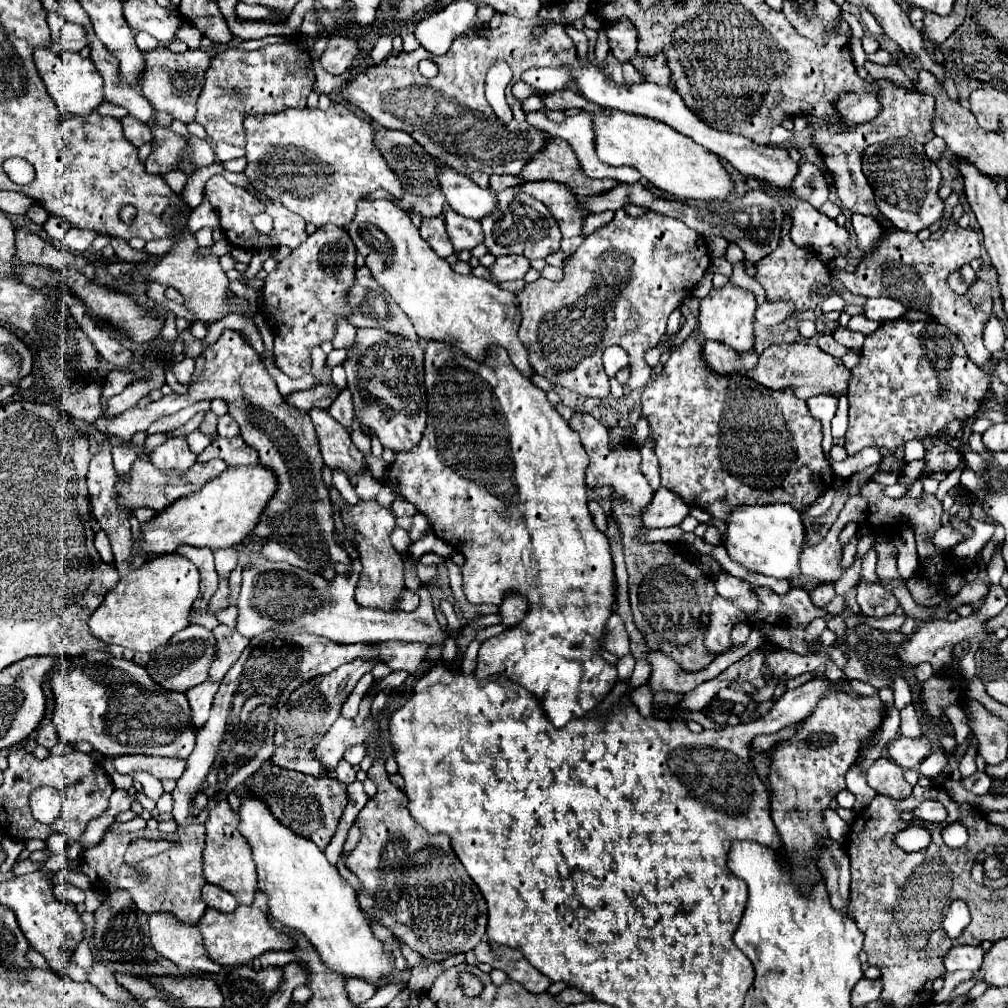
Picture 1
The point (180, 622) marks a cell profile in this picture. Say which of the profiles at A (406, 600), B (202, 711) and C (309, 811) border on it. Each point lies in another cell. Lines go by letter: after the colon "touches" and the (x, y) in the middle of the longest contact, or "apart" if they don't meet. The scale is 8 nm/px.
A: apart
B: apart
C: apart

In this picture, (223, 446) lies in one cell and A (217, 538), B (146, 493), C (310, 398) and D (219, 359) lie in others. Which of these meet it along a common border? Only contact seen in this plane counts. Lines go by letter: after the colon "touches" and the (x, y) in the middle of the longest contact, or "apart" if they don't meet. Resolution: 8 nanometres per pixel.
A: touches (244, 465)
B: touches (215, 458)
C: apart
D: touches (251, 447)

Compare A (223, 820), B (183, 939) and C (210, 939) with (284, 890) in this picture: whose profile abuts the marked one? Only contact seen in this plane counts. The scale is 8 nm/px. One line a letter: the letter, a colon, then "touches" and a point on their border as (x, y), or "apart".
A: touches (250, 851)
B: apart
C: touches (268, 900)

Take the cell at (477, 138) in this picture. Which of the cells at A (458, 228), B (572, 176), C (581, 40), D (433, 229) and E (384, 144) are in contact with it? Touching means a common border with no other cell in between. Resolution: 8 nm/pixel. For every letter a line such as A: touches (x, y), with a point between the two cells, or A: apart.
A: apart
B: touches (533, 154)
C: touches (572, 41)
D: apart
E: touches (412, 138)

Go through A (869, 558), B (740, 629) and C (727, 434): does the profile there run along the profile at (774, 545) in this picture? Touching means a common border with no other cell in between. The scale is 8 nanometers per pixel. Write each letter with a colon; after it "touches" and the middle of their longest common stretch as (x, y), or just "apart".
A: apart
B: apart
C: touches (764, 504)

